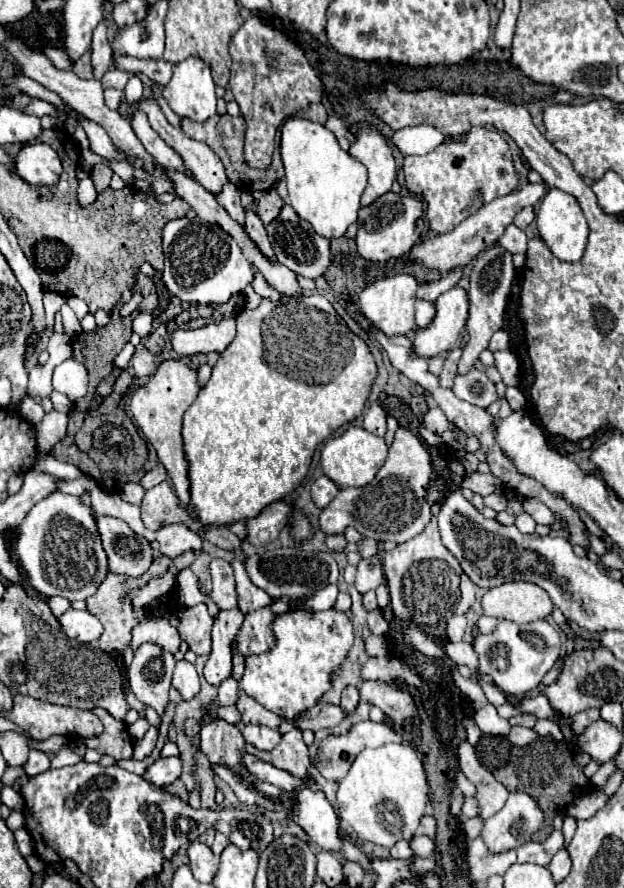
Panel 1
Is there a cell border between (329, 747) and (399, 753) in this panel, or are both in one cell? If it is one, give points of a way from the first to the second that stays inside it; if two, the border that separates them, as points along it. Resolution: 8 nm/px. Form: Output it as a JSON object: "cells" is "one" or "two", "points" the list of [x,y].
{"cells":"two","points":[[339,783],[346,777],[356,756],[362,750],[377,748],[397,741],[406,742]]}

